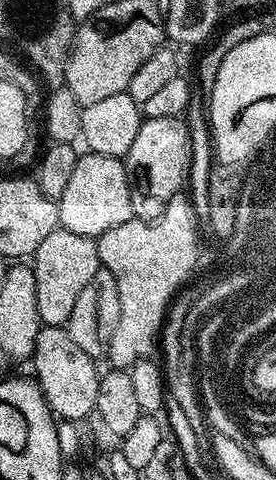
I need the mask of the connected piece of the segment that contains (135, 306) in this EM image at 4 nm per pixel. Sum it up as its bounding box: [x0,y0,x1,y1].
[97,194,201,370]

